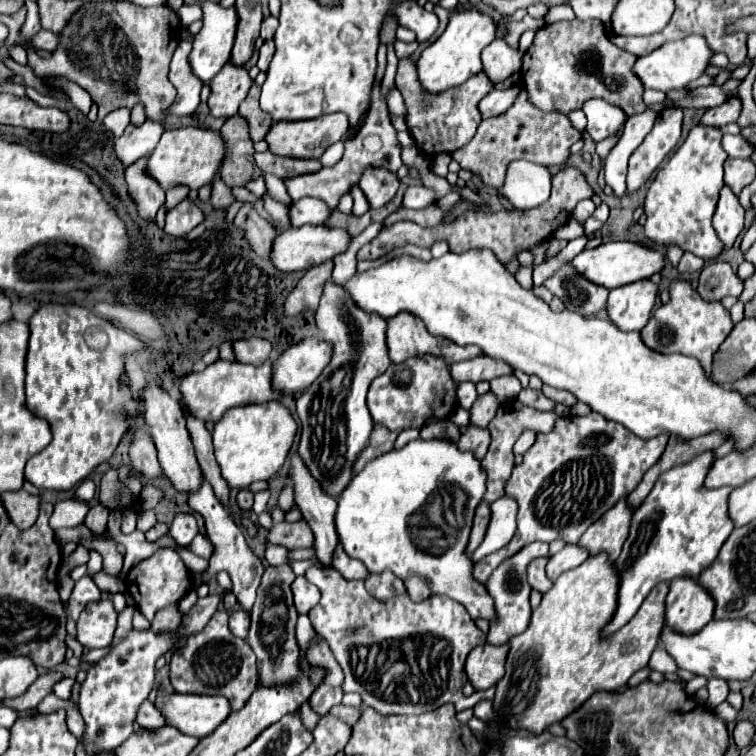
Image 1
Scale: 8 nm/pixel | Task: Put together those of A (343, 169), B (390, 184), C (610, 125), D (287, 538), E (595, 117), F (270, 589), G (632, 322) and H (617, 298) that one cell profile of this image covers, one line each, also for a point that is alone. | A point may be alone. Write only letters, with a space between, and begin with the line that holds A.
A
B
C E
D
F
G H

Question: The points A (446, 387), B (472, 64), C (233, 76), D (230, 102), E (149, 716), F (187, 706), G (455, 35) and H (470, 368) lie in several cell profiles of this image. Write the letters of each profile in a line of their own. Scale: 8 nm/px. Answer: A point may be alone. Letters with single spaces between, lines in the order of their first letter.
A
B G
C D
E
F
H

